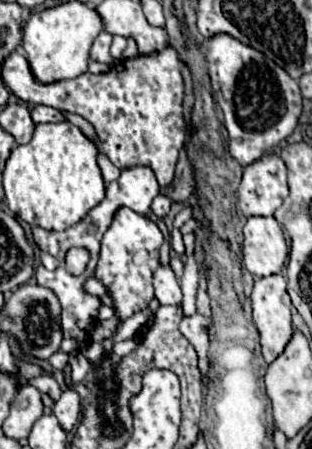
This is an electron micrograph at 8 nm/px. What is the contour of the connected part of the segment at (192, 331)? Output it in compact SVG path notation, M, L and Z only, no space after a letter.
M202 315L184 317L182 323L180 323L182 335L192 343L192 347L198 353L198 367L200 367L200 373L204 377L202 379L204 387L210 383L210 377L208 377L208 371L210 371L210 363L208 363L208 347L210 347L208 327L210 327L210 321L206 317L202 317Z

